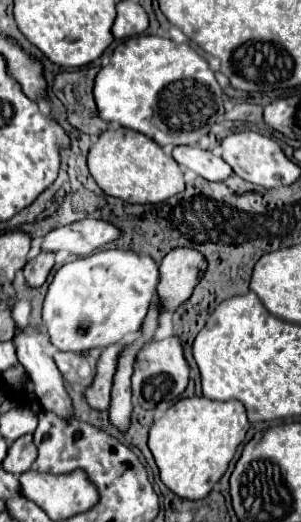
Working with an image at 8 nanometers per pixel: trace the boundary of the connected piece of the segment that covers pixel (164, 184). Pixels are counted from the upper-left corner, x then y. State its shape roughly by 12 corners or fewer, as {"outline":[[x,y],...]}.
{"outline":[[107,129],[89,171],[111,197],[157,203],[183,169],[147,135]]}

